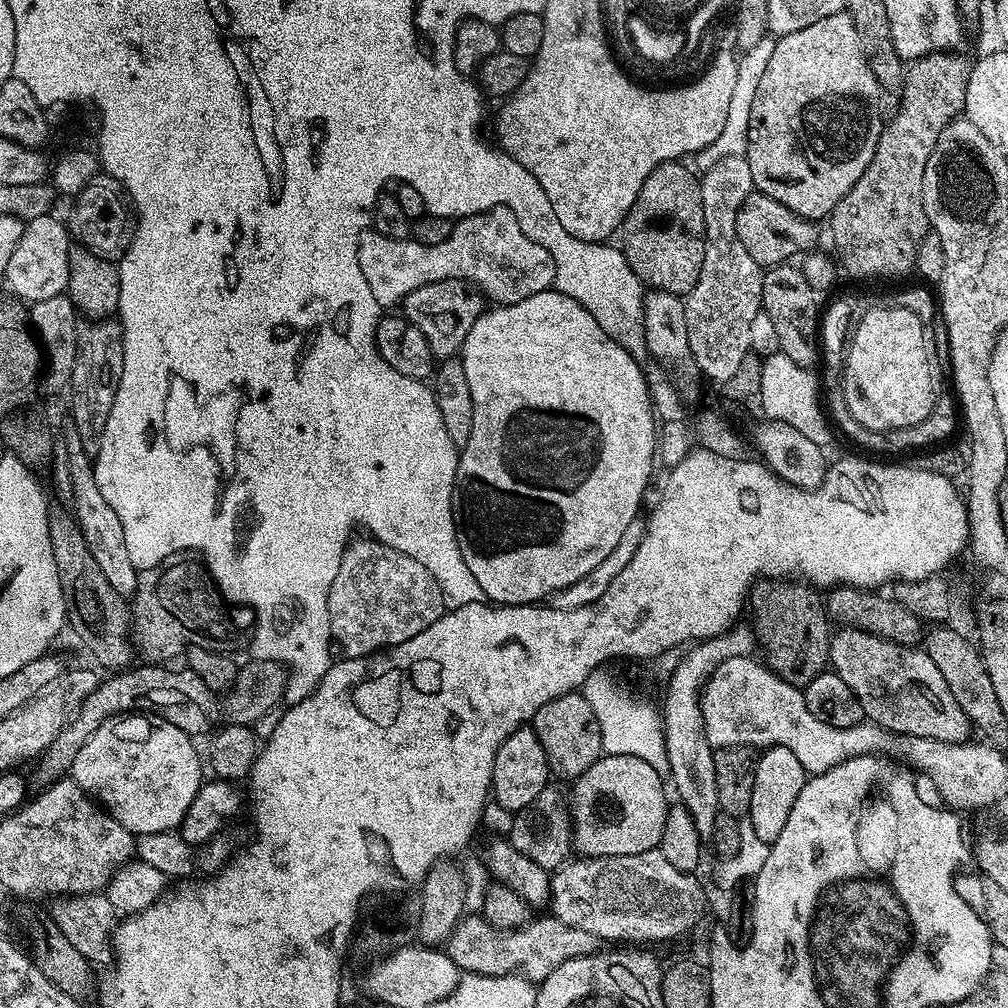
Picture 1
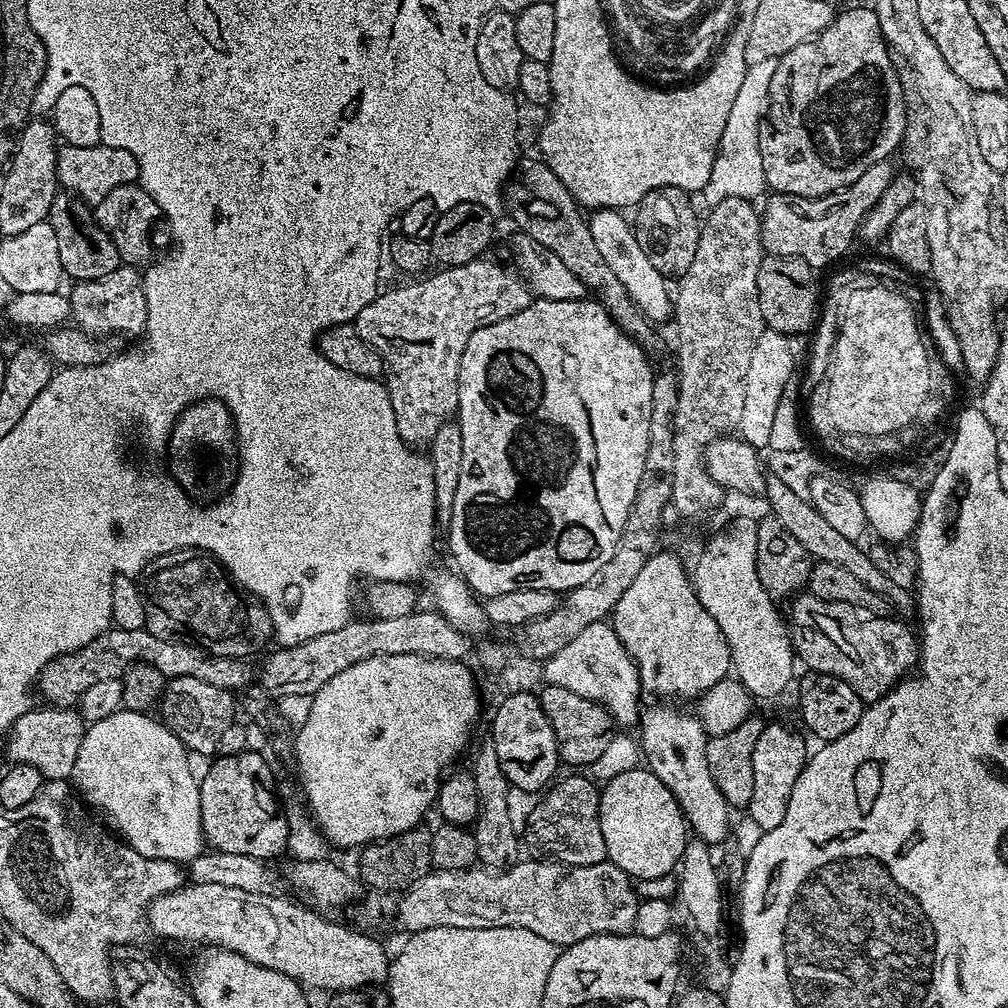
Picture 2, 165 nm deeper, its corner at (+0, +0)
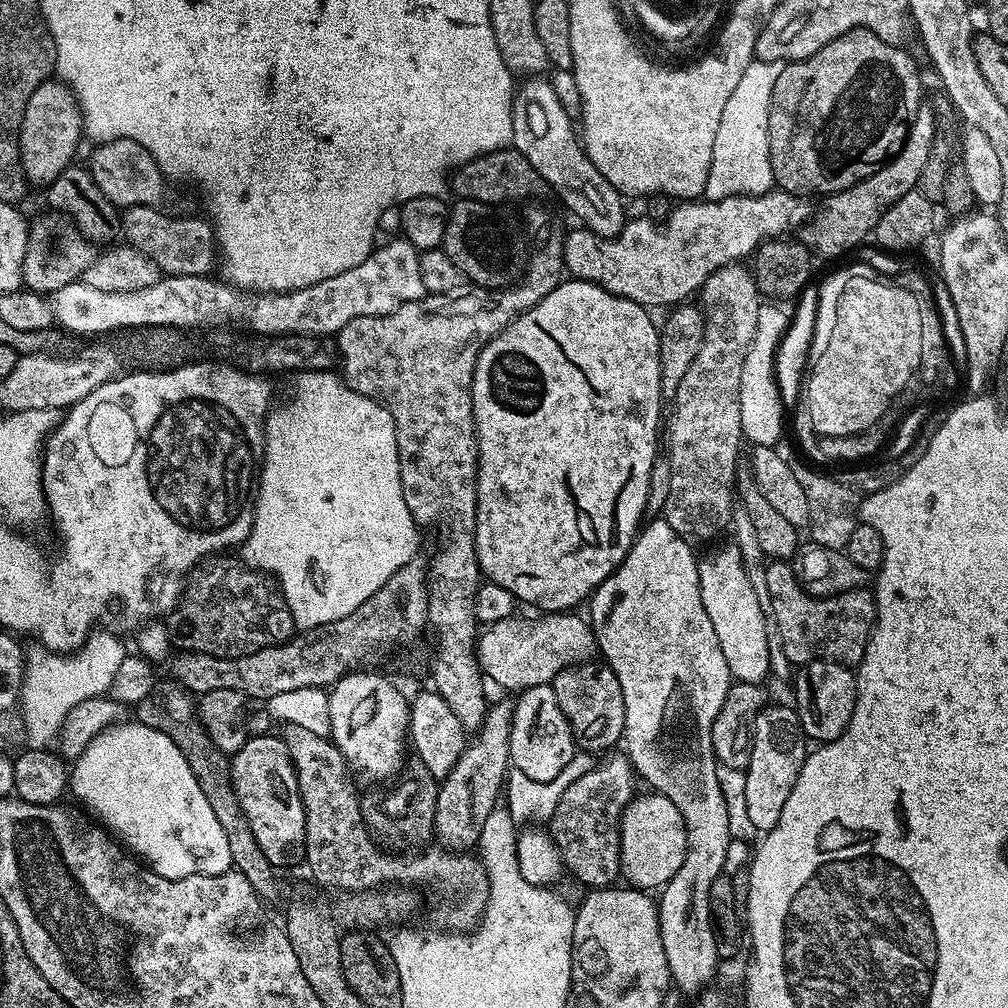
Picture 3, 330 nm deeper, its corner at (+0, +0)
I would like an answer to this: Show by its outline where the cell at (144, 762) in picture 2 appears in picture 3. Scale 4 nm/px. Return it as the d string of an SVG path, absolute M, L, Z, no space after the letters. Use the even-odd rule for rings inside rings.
M139 722L131 723L113 724L88 743L71 765L70 792L129 853L139 857L162 878L190 878L194 874L213 876L229 871L232 859L226 834L210 802L206 802L206 794L202 794L202 786L198 786L186 758L182 758L182 750L178 750L166 734Z

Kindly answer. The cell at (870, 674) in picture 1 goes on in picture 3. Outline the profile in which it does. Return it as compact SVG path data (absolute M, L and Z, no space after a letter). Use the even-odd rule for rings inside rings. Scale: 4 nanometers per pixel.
M773 560L771 563L765 567L764 570L764 587L763 591L768 592L768 600L766 596L766 604L770 609L770 620L774 625L776 623L776 630L774 626L774 632L780 635L780 640L778 640L778 647L786 654L789 665L792 666L803 666L809 664L812 660L833 660L839 664L847 664L849 666L859 665L860 659L864 656L864 651L866 650L866 642L868 641L868 635L872 633L872 626L876 622L876 606L874 603L874 596L871 591L868 590L857 590L855 592L843 592L837 596L825 596L823 598L819 596L812 596L809 592L804 591L800 586L800 581L794 571L793 565L786 560Z

